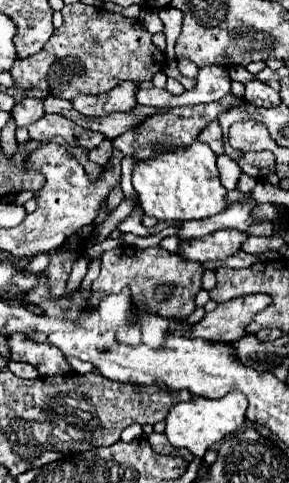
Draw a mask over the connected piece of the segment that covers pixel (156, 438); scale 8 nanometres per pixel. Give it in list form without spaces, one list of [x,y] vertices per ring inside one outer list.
[[[152,433],[152,435],[148,437],[148,441],[152,443],[154,451],[158,451],[158,453],[162,453],[162,455],[182,457],[182,459],[186,459],[188,463],[192,463],[192,461],[194,461],[194,457],[192,457],[192,453],[190,453],[190,451],[174,449],[174,447],[168,443],[168,439],[166,439],[166,435],[164,435],[164,433]]]

